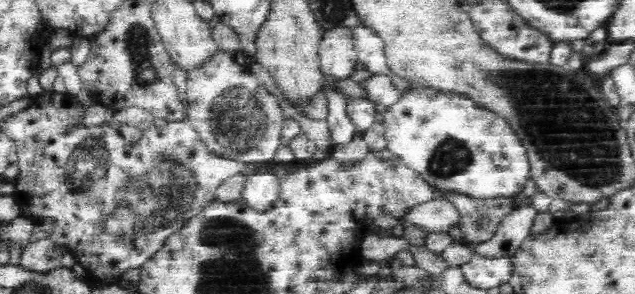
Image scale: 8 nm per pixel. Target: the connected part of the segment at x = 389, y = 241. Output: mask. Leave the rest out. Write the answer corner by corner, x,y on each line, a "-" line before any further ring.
367,231
362,242
360,257
366,259
369,263
377,262
395,255
397,252
400,252
400,250
406,250
410,248
410,246
411,244
408,238
403,234
397,237
393,234
382,237
370,234

